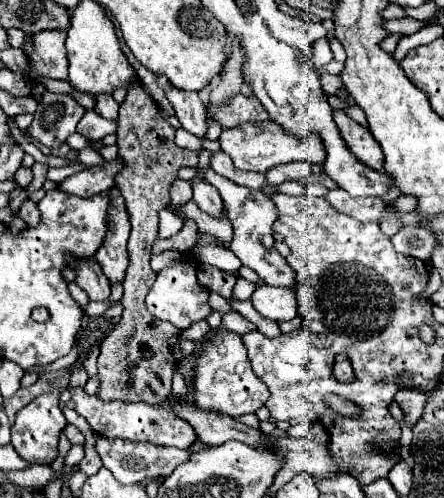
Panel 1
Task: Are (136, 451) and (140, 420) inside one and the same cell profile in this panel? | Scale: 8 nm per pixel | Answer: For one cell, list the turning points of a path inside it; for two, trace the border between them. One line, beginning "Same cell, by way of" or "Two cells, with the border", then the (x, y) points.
Two cells, with the border (98, 435), (104, 436), (104, 438), (150, 442), (150, 444), (157, 444), (158, 446), (190, 449)

